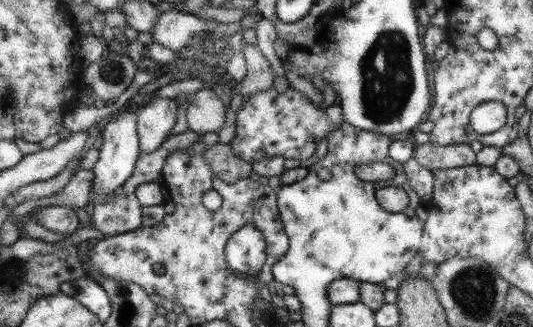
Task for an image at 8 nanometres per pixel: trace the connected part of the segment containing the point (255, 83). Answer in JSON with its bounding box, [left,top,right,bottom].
[232,42,273,96]

